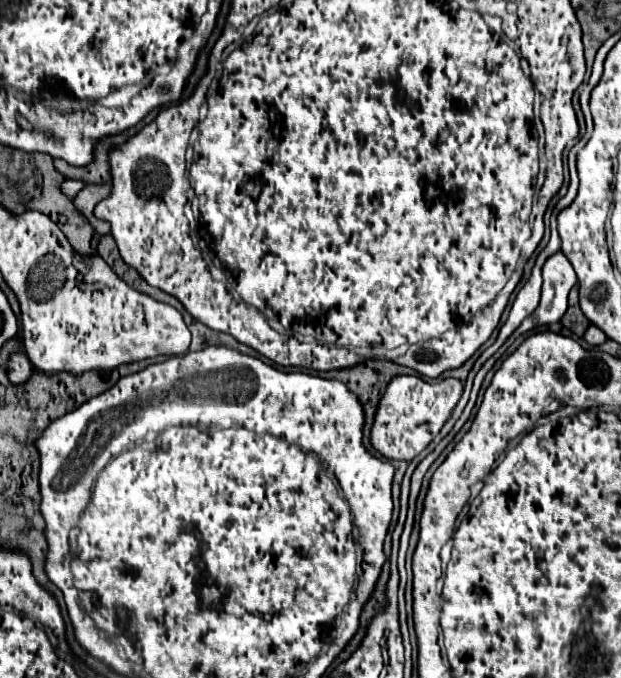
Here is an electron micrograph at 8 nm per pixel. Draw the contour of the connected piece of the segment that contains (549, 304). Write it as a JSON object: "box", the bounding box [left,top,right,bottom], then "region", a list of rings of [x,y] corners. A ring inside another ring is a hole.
{"box":[531,251,577,325],"region":[[[561,251],[553,253],[553,257],[549,257],[543,265],[541,303],[531,315],[531,319],[537,325],[559,321],[567,309],[567,295],[575,281],[577,277],[569,259]]]}

